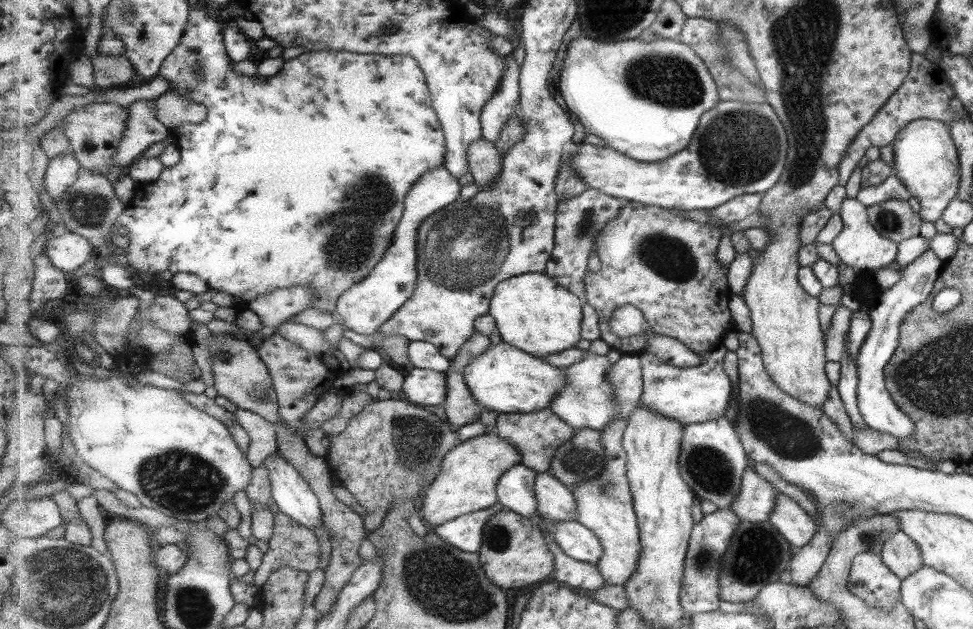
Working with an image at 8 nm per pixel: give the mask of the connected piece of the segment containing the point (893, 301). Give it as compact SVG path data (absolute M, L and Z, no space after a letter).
M930 250L923 251L913 259L907 267L898 271L898 278L890 288L880 290L878 303L869 312L871 328L867 337L863 339L863 345L857 353L855 360L858 383L856 386L856 406L867 428L879 432L885 432L894 436L897 440L910 437L913 425L894 404L894 399L887 392L885 385L885 366L894 357L895 349L898 348L898 335L901 321L913 308L918 307L927 296L934 291L934 282L942 271L944 261L939 260Z

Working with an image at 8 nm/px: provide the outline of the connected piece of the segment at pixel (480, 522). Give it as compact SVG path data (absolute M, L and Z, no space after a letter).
M499 501L494 507L458 516L455 520L436 527L434 532L465 552L479 554L485 539L486 524L504 509L505 506Z

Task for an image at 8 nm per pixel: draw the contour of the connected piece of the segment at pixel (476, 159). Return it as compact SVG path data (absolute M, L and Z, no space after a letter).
M482 138L474 142L468 150L470 158L470 173L475 180L476 186L490 188L500 177L503 170L503 159L505 156L495 143Z

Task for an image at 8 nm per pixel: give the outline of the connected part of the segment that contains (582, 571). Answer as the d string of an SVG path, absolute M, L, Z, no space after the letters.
M546 535L546 539L556 558L555 580L585 592L599 590L608 585L598 565L571 558L558 546L553 535Z

